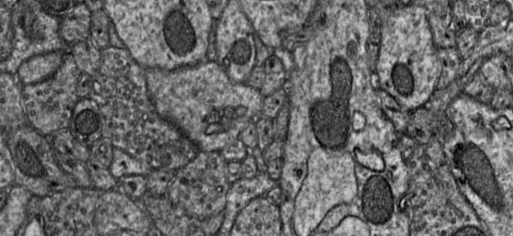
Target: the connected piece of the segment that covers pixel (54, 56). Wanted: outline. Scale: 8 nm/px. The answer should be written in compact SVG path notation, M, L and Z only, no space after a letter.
M54 51L35 55L21 64L16 77L22 85L44 81L50 78L61 66L64 53Z

